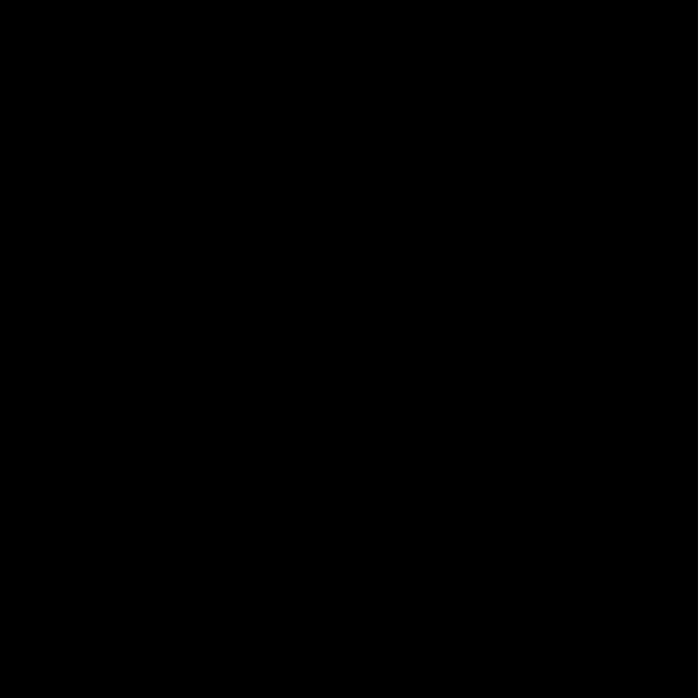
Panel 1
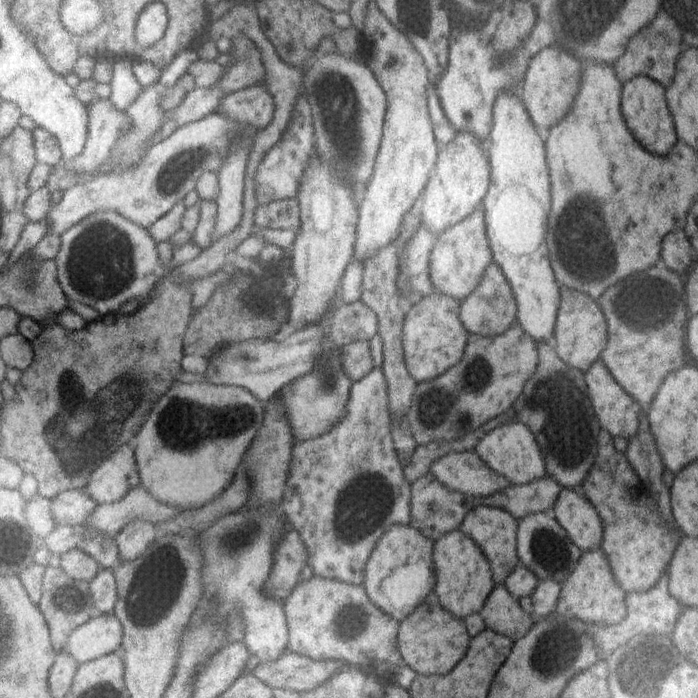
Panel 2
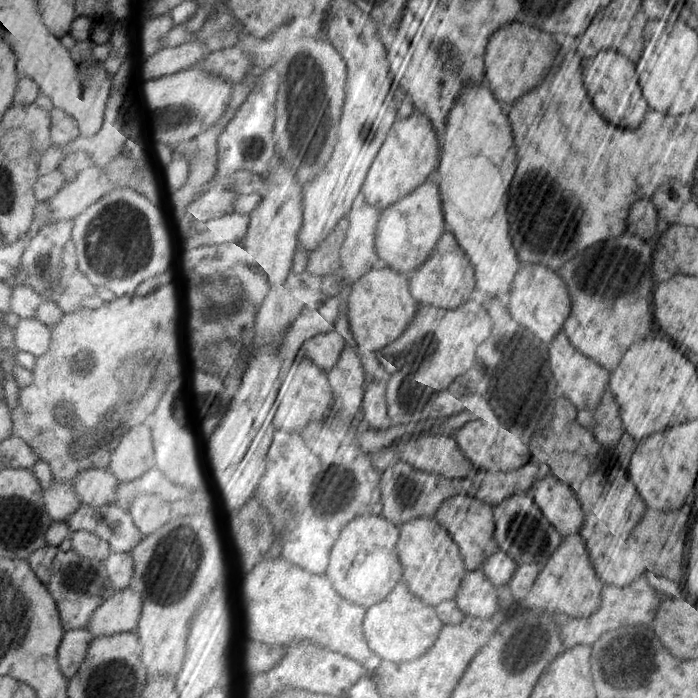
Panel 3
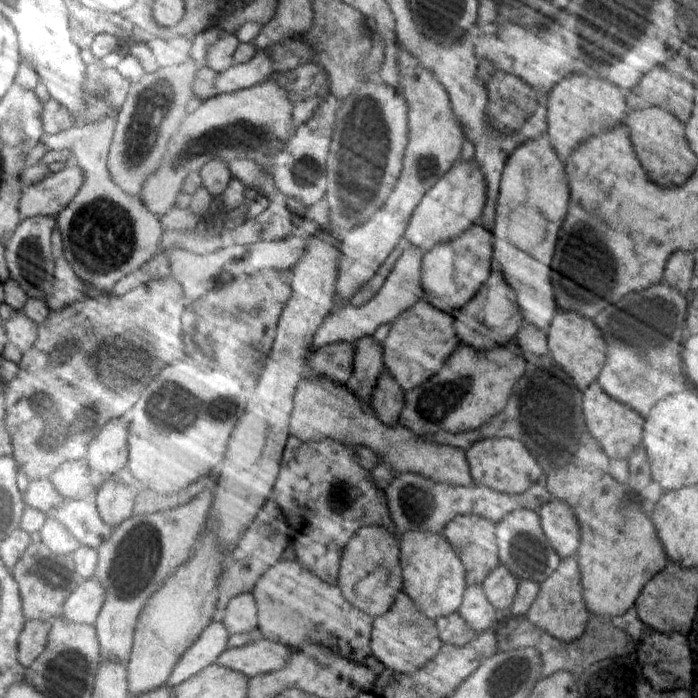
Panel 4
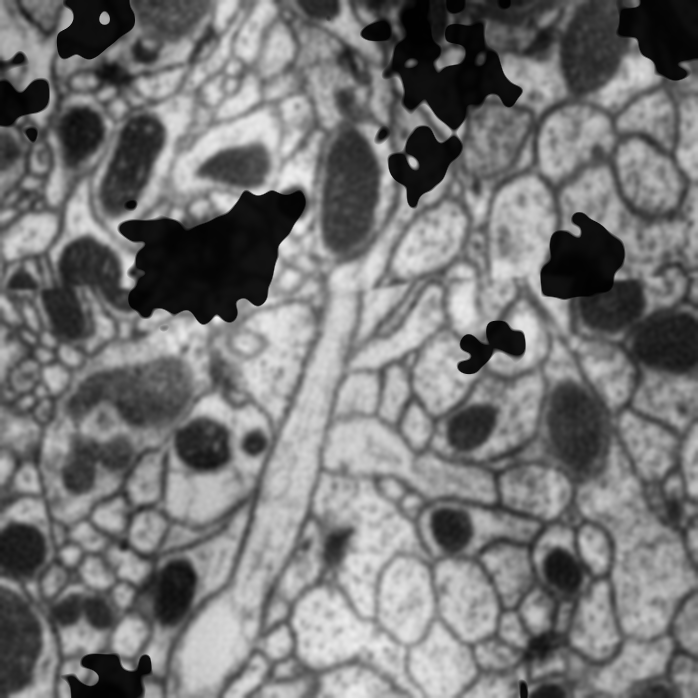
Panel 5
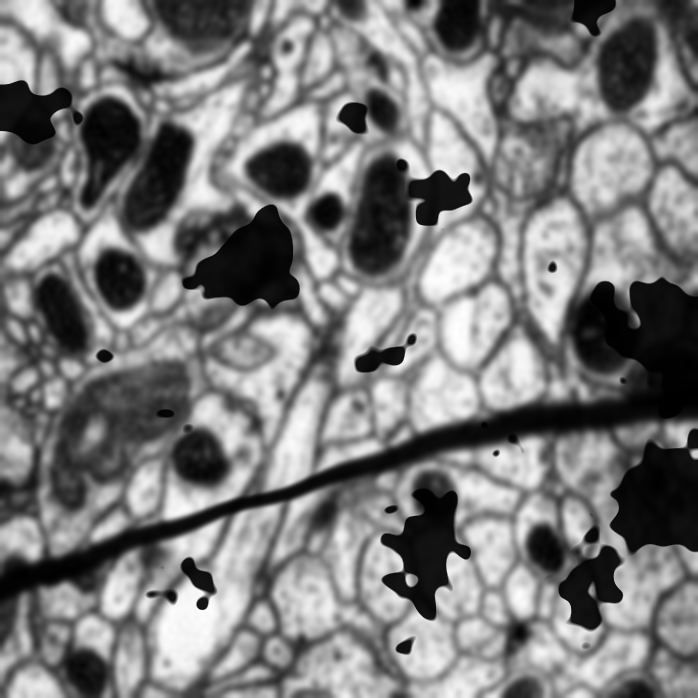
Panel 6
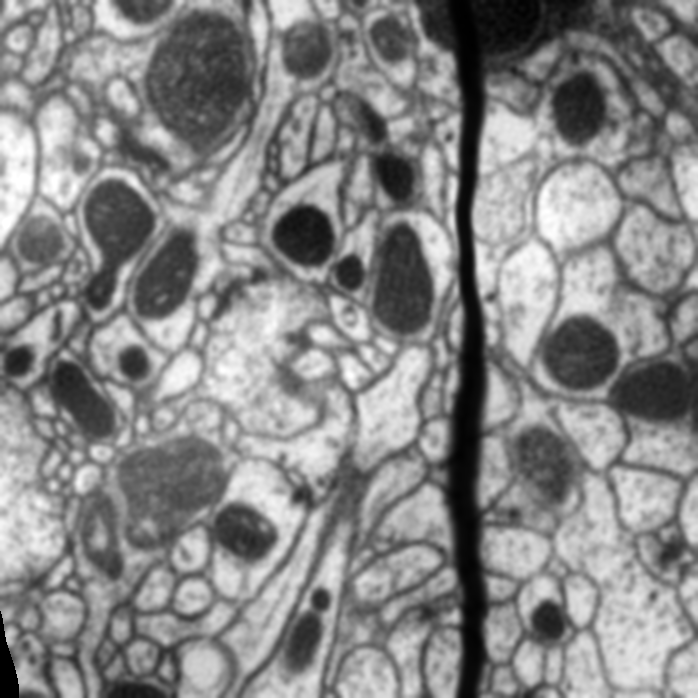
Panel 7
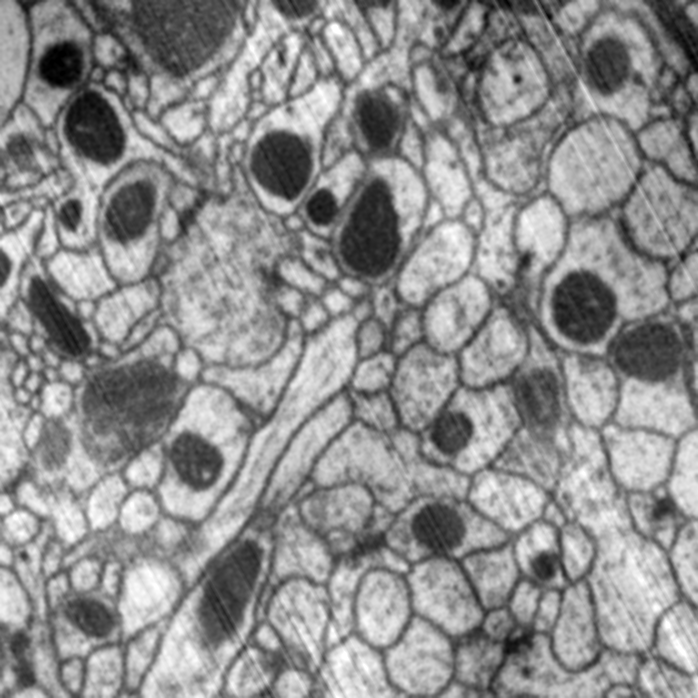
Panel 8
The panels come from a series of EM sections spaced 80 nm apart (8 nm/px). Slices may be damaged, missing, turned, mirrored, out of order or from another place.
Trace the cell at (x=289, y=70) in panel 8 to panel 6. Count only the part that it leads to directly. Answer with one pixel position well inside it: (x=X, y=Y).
(x=288, y=50)

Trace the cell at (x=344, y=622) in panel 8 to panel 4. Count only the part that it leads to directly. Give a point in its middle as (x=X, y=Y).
(x=341, y=496)

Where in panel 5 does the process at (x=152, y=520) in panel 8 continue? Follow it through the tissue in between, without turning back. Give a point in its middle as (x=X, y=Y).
(x=149, y=529)

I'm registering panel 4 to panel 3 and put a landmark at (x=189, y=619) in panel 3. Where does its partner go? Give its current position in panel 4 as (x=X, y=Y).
(x=142, y=616)

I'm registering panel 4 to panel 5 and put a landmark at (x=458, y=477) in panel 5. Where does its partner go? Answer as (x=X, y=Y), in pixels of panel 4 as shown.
(x=426, y=452)

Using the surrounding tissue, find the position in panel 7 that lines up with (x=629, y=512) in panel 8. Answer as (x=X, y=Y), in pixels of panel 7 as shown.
(x=636, y=557)

